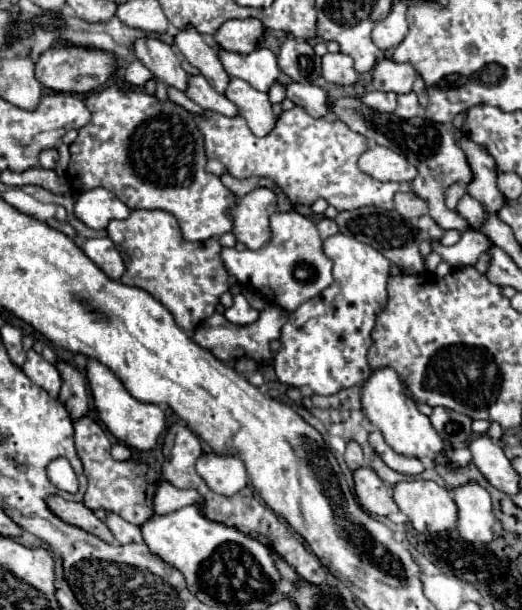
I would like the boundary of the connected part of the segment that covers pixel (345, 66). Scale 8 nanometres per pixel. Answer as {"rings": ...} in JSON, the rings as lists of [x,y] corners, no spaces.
{"rings":[[[325,53],[321,59],[321,71],[323,71],[323,77],[331,83],[353,85],[357,81],[353,59],[345,53]]]}

